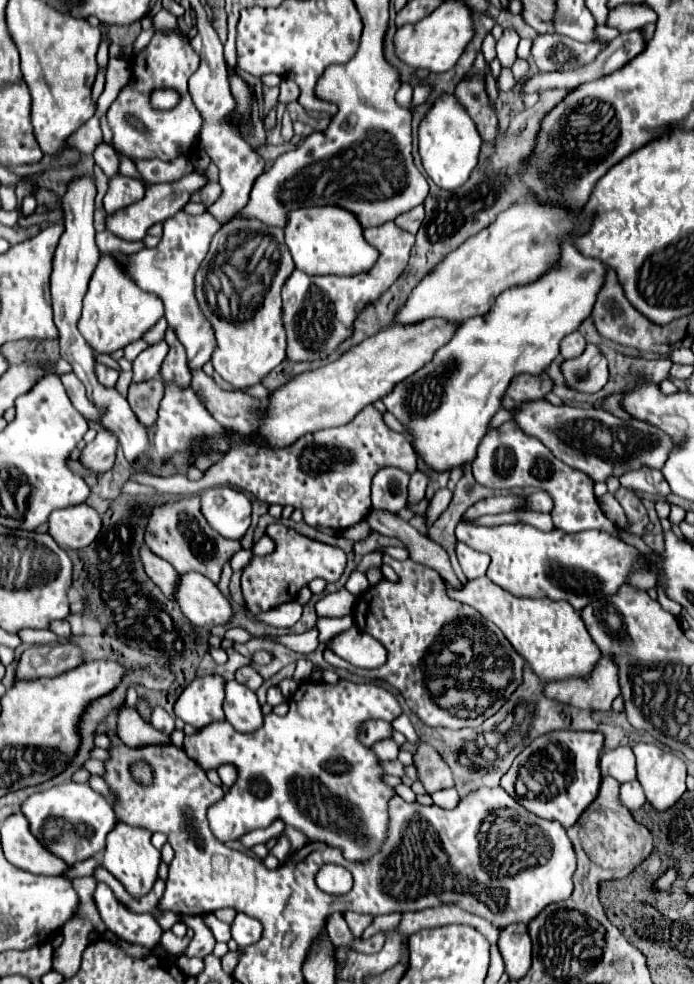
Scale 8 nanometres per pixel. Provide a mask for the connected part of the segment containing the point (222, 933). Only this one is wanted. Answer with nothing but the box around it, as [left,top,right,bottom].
[203,913,231,943]

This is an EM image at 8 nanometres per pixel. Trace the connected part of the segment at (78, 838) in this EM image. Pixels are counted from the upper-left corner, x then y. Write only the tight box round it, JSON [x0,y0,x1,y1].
[21,781,117,865]

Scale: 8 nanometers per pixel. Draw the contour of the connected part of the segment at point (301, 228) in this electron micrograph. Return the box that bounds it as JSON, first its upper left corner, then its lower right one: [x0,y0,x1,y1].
[285,207,377,275]

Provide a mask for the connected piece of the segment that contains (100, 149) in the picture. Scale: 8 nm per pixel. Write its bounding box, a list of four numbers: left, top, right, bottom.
[93,141,119,177]

